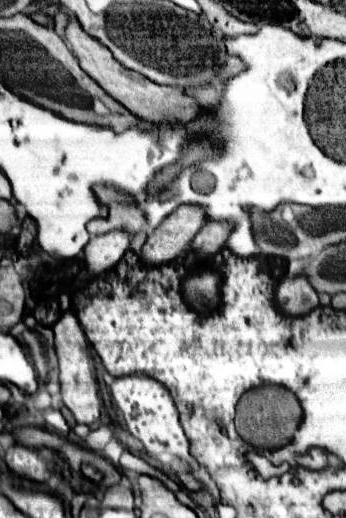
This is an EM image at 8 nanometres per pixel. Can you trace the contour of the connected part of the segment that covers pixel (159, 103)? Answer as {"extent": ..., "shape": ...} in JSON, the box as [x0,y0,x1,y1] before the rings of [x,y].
{"extent":[64,16,202,122],"shape":[[[76,16],[68,18],[68,24],[64,28],[64,40],[70,44],[74,56],[80,62],[80,68],[92,80],[96,80],[98,86],[104,88],[114,100],[118,100],[122,106],[126,106],[132,114],[140,116],[142,120],[148,120],[148,122],[174,122],[174,120],[188,122],[188,120],[192,120],[192,116],[196,116],[202,110],[202,106],[192,96],[188,96],[182,88],[160,86],[160,84],[148,80],[146,76],[124,68],[104,44],[100,44],[96,38],[92,38],[90,34],[84,32],[84,28],[76,20]]]}

